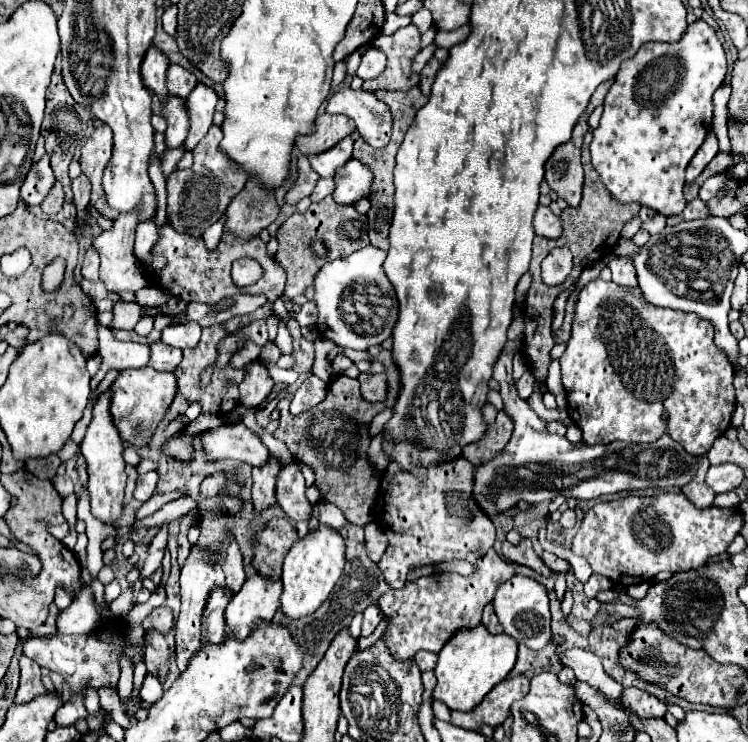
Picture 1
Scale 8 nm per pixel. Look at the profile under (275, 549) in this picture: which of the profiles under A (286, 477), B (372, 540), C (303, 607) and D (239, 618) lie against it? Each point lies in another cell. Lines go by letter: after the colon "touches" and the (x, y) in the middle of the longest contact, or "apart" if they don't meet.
A: touches (290, 519)
B: apart
C: touches (285, 556)
D: touches (268, 577)

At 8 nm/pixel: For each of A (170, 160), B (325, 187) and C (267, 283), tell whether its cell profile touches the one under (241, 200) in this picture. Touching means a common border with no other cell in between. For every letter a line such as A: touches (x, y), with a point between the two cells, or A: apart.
A: apart
B: apart
C: touches (240, 237)

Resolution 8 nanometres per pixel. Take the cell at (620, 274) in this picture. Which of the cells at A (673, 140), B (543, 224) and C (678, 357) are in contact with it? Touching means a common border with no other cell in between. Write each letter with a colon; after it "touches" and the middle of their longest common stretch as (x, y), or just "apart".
A: apart
B: apart
C: touches (622, 285)

